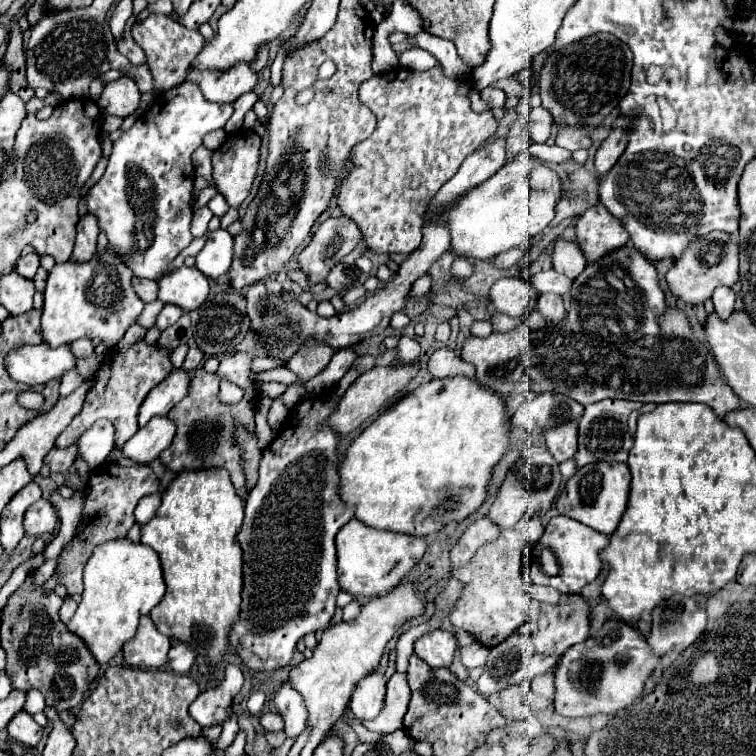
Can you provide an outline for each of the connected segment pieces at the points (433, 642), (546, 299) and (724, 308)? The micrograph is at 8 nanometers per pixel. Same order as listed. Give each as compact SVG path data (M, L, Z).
M443 628L431 630L415 640L415 654L423 658L431 668L439 668L439 666L447 668L453 662L455 650L457 650L457 640L453 632Z
M547 292L547 294L539 294L539 302L537 302L537 310L541 312L541 316L547 322L555 322L559 324L565 318L565 306L561 296Z
M721 286L721 288L717 288L717 290L713 292L711 300L713 300L713 306L715 306L717 316L721 316L721 320L727 320L727 316L729 316L729 314L733 312L733 308L735 308L737 296L735 296L735 292L733 292L731 288Z

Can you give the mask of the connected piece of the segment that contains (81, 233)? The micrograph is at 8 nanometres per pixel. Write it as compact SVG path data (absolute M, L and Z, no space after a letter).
M93 214L83 216L77 224L77 240L75 240L73 256L69 260L89 262L97 252L97 236L99 236L97 218L93 218Z

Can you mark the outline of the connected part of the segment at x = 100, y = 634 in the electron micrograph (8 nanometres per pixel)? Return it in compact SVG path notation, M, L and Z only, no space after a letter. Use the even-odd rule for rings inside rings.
M127 538L99 544L85 564L83 600L69 620L69 630L85 640L85 646L99 664L109 662L131 636L135 636L139 618L149 614L165 594L159 556L145 544L133 544Z

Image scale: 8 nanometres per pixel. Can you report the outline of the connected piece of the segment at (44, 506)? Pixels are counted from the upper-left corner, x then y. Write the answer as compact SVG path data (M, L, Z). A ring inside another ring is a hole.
M45 498L37 500L27 508L23 520L23 528L27 536L47 536L55 530L55 526L57 526L55 508Z

